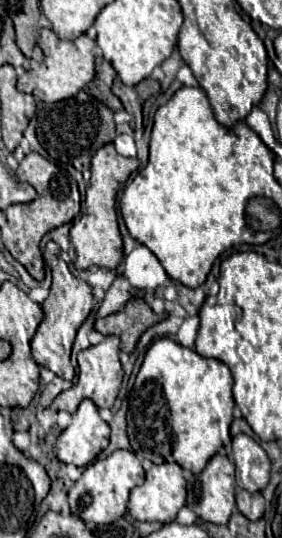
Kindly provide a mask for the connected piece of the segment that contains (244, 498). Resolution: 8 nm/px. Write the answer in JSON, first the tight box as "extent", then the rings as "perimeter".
{"extent":[236,489,264,521],"perimeter":[[[244,489],[236,491],[236,505],[238,511],[248,517],[250,521],[258,521],[264,513],[264,497],[262,493],[248,493]]]}

